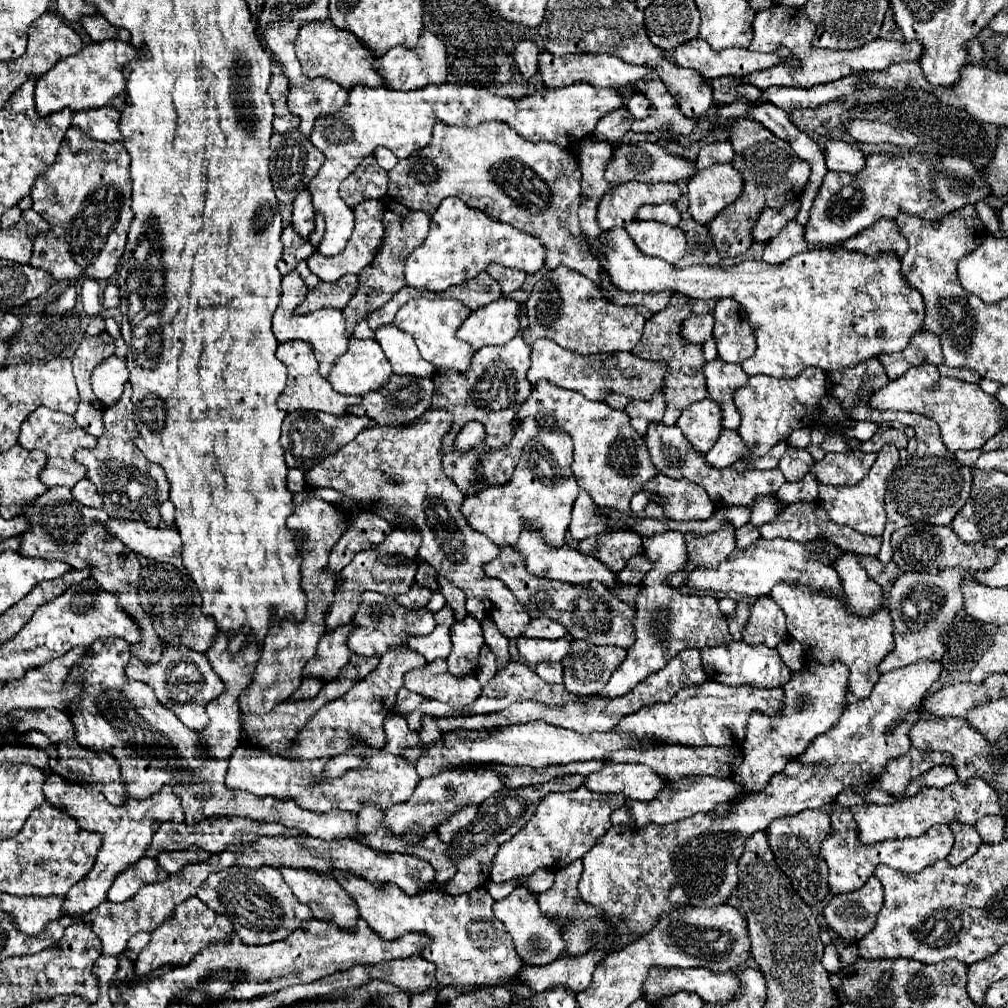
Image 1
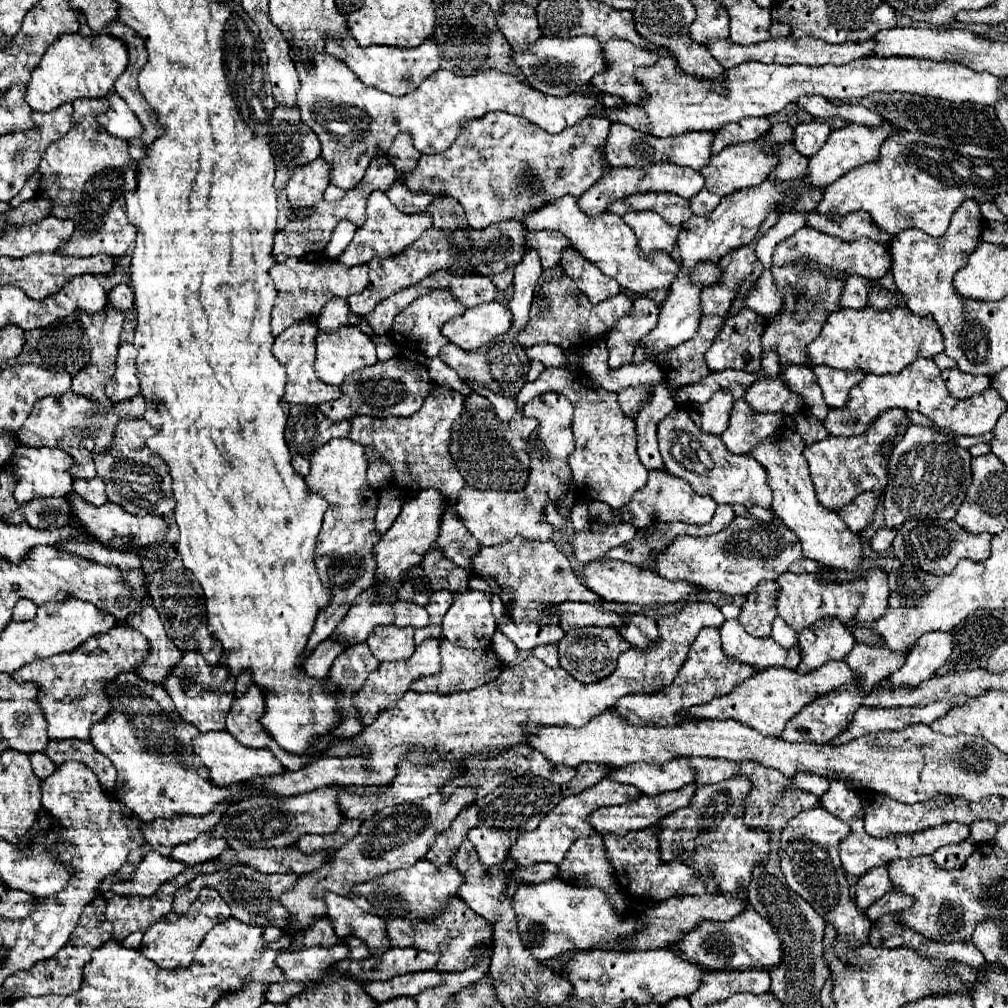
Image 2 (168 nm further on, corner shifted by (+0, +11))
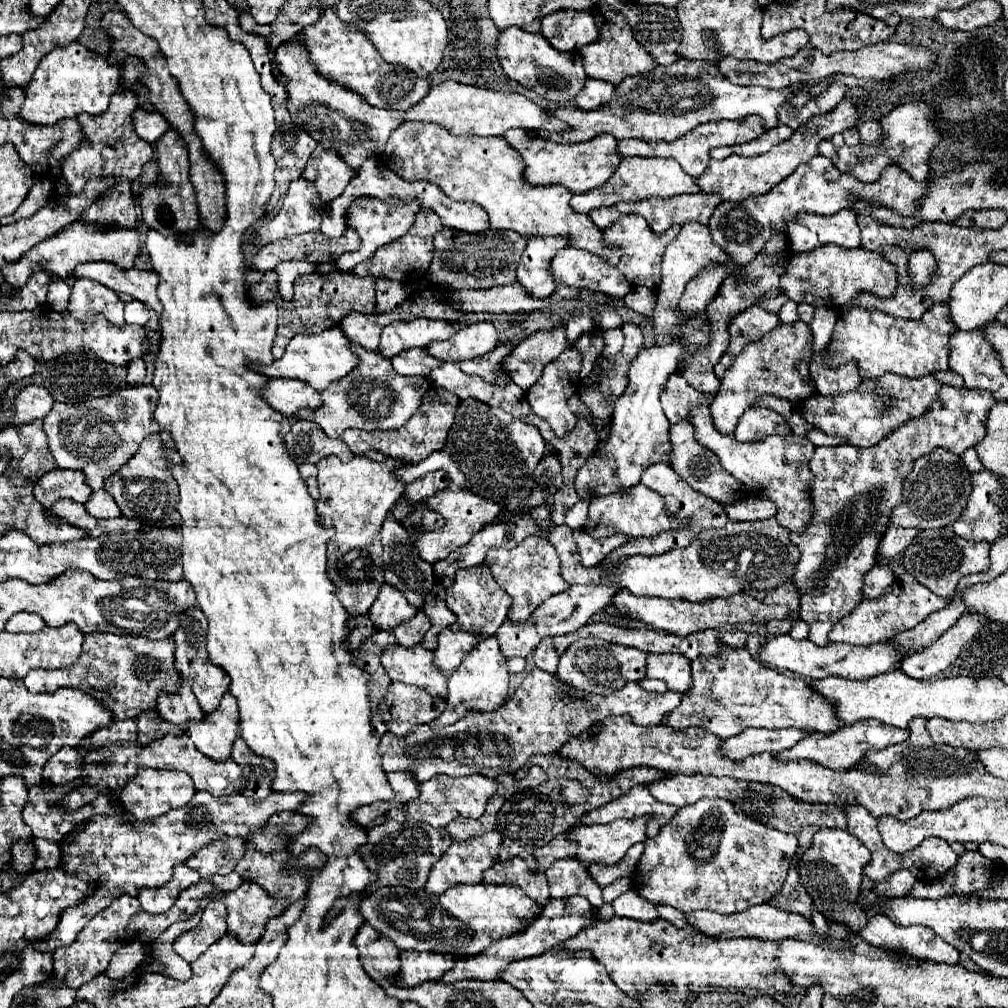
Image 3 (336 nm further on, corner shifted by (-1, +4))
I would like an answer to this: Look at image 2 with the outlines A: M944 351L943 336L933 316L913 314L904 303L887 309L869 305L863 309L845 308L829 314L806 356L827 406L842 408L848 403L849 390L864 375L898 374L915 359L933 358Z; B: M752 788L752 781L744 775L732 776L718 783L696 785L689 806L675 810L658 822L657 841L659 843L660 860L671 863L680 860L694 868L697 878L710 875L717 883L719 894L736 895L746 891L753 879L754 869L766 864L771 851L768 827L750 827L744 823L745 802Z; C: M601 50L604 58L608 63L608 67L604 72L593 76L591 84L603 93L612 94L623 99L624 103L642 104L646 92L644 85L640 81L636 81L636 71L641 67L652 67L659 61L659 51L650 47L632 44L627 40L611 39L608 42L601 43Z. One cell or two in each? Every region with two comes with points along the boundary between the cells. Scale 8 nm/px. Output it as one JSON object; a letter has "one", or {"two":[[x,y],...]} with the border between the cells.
{"A":{"two":[[812,367],[823,364],[837,369],[859,370],[864,374]]},"B":"one","C":"one"}

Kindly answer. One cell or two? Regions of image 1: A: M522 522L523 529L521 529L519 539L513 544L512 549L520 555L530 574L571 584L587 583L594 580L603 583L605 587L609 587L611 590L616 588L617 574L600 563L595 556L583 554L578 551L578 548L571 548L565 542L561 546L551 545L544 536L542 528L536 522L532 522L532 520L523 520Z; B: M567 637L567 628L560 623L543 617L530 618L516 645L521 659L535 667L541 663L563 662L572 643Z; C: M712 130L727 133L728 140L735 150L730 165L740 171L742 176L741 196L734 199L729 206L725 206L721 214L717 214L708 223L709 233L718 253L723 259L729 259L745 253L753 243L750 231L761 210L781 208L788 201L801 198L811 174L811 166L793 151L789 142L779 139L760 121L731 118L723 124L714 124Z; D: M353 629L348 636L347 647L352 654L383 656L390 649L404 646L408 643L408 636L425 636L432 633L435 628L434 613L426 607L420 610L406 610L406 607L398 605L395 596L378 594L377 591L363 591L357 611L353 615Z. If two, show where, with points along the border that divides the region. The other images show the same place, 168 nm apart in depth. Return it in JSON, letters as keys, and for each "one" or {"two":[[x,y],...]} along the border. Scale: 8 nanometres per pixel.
{"A":"one","B":{"two":[[522,635],[541,639],[567,638]]},"C":"one","D":"one"}

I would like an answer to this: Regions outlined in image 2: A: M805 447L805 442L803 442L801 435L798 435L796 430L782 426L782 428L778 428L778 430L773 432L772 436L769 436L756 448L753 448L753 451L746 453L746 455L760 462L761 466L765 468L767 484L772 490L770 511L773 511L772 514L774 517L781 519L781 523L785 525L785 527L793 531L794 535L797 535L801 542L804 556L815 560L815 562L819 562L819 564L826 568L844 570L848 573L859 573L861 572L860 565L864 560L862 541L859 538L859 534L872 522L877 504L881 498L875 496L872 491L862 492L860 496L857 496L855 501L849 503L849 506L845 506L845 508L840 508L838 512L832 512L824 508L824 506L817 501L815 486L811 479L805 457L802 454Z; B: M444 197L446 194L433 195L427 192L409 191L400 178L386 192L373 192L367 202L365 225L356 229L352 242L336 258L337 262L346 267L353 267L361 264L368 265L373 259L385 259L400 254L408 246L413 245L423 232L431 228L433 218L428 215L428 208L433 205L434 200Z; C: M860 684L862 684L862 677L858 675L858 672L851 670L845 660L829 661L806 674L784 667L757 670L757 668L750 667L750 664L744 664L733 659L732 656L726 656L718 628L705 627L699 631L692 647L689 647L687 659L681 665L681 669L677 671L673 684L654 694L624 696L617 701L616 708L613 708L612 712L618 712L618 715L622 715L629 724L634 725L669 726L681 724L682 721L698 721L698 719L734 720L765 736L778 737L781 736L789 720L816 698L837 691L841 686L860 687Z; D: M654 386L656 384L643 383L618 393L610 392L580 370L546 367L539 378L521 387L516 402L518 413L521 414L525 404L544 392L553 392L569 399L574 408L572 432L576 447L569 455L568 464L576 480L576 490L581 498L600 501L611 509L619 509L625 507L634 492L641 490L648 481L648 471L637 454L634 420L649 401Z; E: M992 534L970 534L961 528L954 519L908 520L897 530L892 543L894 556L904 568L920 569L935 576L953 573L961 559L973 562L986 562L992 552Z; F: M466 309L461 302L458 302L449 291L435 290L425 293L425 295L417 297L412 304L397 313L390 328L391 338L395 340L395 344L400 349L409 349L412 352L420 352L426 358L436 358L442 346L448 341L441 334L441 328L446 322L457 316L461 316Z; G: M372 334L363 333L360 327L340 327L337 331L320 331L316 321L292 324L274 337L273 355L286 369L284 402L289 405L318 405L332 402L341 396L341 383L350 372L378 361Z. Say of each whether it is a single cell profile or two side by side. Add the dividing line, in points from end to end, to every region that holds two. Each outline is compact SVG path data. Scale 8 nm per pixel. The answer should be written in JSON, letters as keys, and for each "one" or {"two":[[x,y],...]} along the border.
{"A":{"two":[[838,512],[837,514],[842,521],[858,535]]},"B":{"two":[[384,192],[400,211],[408,214],[426,212]]},"C":{"two":[[760,671],[739,683],[728,693],[692,707],[689,713],[698,718]]},"D":{"two":[[618,393],[617,400],[620,409],[633,421]]},"E":"one","F":"one","G":{"two":[[319,330],[313,340],[314,372],[323,382],[340,386]]}}

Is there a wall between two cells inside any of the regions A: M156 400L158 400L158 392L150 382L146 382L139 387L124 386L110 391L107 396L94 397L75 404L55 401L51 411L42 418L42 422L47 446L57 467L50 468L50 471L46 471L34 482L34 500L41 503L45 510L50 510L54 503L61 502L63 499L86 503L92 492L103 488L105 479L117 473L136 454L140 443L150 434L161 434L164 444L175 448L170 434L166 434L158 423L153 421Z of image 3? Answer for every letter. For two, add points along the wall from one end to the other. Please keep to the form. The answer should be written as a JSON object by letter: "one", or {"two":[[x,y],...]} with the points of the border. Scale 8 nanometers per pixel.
{"A":{"two":[[57,466],[78,469],[84,476],[85,483],[93,491]]}}

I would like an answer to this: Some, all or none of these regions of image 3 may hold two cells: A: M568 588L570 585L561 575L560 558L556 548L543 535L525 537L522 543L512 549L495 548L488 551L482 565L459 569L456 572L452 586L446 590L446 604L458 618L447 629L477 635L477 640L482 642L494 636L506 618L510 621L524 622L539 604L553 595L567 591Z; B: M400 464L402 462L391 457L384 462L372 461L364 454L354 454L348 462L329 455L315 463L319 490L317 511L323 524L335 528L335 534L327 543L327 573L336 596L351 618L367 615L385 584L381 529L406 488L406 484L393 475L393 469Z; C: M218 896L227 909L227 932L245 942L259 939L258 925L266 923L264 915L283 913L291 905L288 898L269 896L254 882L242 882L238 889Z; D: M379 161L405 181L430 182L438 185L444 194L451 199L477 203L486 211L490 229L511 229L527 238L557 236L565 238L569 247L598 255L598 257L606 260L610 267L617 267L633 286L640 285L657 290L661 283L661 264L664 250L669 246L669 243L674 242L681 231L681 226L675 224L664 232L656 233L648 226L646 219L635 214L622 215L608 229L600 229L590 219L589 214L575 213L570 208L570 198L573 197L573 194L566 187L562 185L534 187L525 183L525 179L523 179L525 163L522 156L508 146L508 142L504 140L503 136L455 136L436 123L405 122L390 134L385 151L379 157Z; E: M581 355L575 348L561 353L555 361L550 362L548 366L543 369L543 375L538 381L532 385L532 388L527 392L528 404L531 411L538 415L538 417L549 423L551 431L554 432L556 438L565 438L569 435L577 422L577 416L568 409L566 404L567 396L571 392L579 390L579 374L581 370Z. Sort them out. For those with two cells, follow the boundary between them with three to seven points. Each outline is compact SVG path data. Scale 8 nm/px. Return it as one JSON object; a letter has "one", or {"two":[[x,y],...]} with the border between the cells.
{"A":{"two":[[482,564],[510,598],[507,617]]},"B":"one","C":"one","D":{"two":[[605,230],[604,235],[622,251],[617,266]]},"E":"one"}

